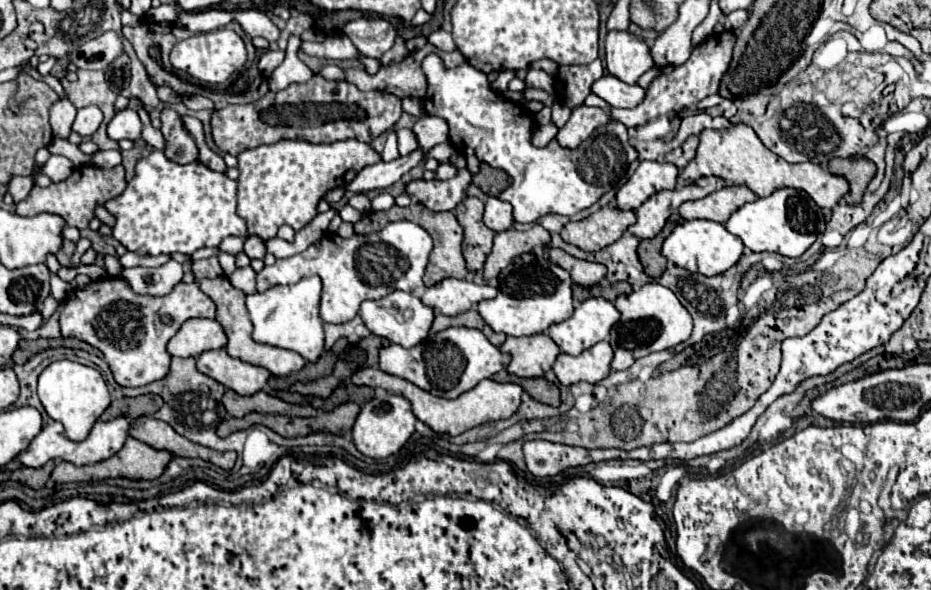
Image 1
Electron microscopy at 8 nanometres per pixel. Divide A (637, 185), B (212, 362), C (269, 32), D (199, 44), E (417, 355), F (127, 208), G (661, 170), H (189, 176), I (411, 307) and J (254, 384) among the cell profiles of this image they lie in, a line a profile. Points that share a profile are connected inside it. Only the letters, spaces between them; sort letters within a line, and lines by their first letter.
A G
B J
C
D
E
F H
I

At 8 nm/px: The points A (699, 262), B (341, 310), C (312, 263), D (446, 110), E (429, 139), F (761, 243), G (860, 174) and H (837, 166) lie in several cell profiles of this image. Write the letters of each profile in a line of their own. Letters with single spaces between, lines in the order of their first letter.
A
B C
D
E
F
G H

